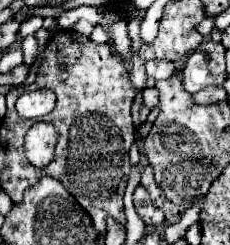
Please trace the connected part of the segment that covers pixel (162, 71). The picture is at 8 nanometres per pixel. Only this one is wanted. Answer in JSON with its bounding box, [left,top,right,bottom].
[145,60,175,80]

